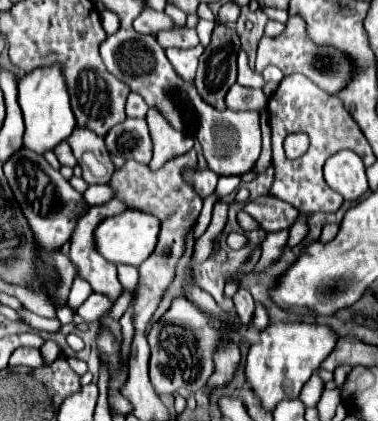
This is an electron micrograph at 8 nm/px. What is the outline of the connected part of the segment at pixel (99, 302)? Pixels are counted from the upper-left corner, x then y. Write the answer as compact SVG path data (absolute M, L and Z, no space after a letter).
M93 292L93 294L85 300L85 304L77 310L77 314L79 314L83 320L99 320L107 310L109 310L109 298L103 296L103 294Z

